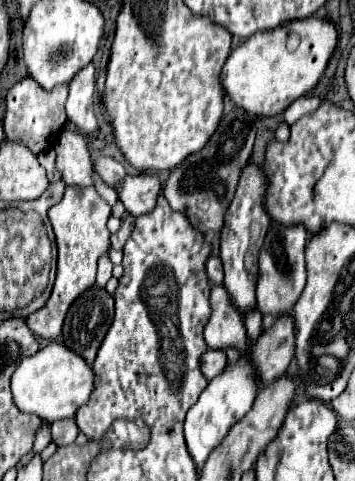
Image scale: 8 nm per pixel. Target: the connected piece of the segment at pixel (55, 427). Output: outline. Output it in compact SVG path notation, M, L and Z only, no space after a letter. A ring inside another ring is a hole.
M66 418L66 420L56 420L50 424L50 436L52 442L56 442L56 446L66 446L72 444L78 436L78 426L74 418Z

